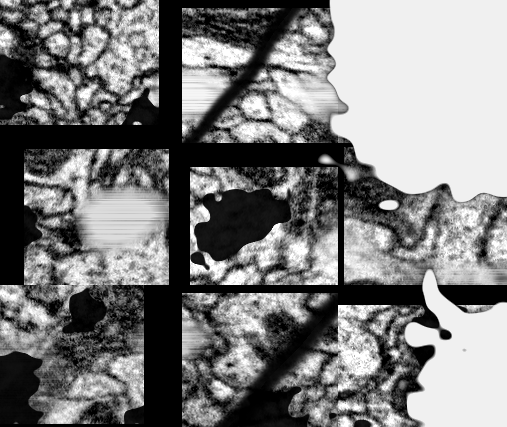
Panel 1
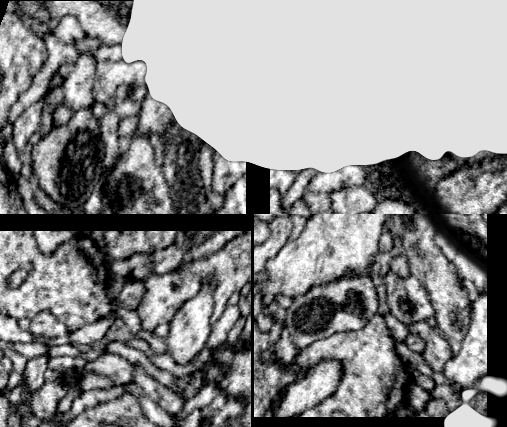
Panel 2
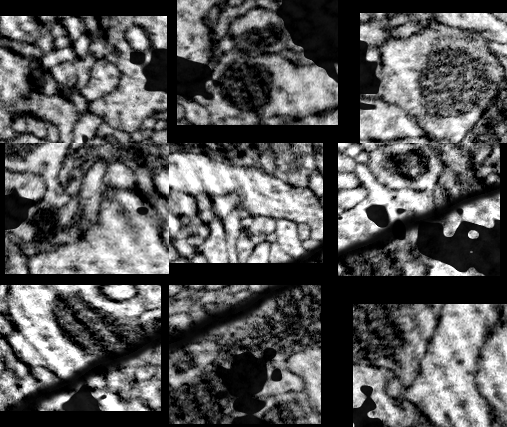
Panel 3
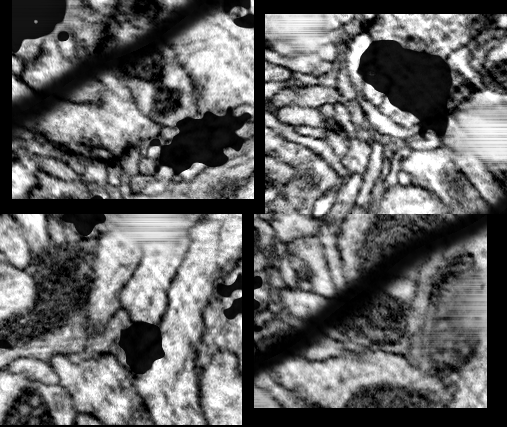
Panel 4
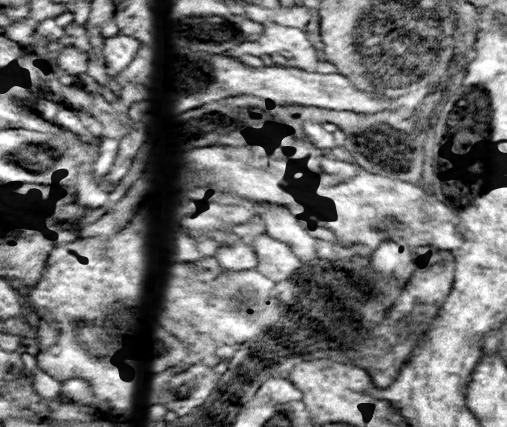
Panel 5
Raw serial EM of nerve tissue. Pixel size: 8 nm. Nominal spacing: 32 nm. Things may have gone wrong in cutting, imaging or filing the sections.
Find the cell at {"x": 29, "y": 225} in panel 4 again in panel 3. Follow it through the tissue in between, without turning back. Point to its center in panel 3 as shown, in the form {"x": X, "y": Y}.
{"x": 287, "y": 232}

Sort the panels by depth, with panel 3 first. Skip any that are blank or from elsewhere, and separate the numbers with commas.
3, 1, 5, 2, 4

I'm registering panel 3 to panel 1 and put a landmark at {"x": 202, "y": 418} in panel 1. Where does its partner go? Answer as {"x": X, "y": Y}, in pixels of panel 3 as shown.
{"x": 6, "y": 396}

